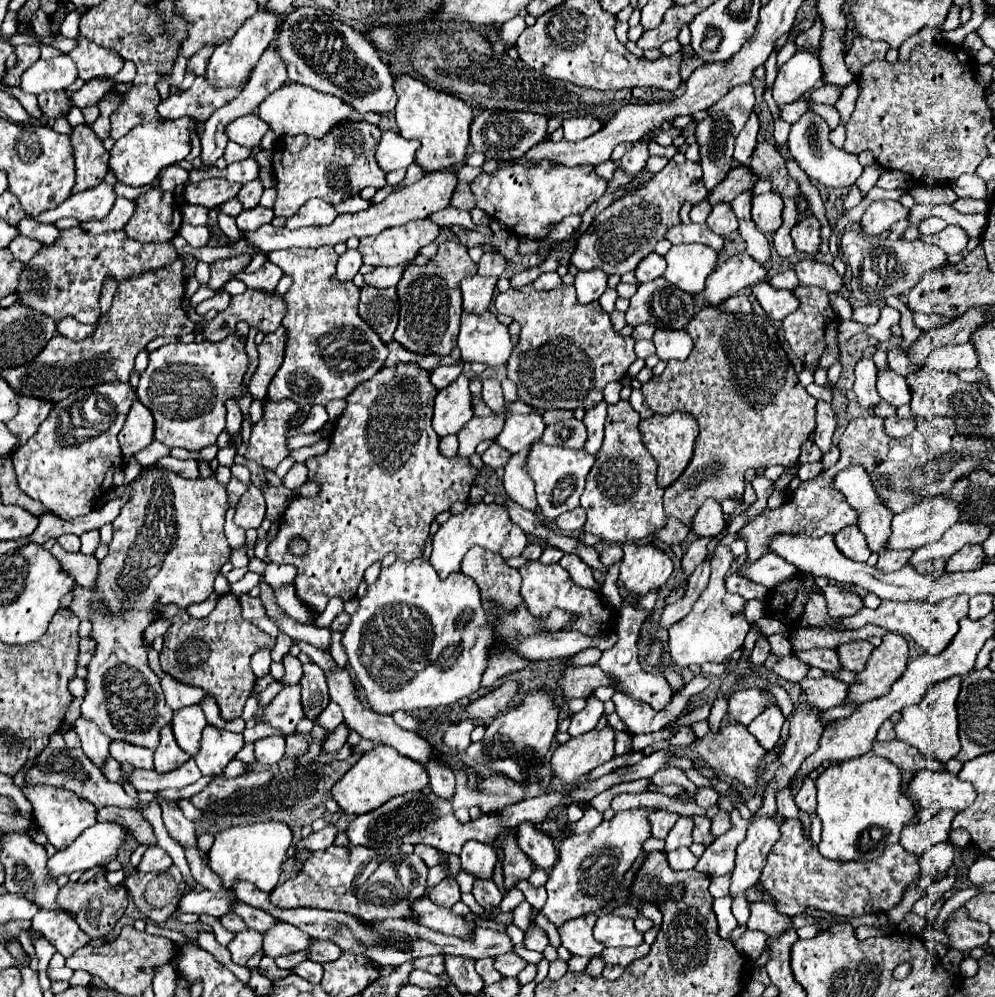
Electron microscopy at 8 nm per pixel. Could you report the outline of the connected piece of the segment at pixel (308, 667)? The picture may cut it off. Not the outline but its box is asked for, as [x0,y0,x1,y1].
[300,661,330,721]

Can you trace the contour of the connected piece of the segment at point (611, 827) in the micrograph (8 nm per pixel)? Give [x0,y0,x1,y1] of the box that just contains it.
[540,809,654,929]

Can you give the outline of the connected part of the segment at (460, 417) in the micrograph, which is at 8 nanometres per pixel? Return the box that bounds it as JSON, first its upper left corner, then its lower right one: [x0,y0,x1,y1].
[432,373,472,437]

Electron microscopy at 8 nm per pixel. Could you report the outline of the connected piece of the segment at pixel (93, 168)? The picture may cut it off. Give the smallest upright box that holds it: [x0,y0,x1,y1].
[70,125,108,195]

